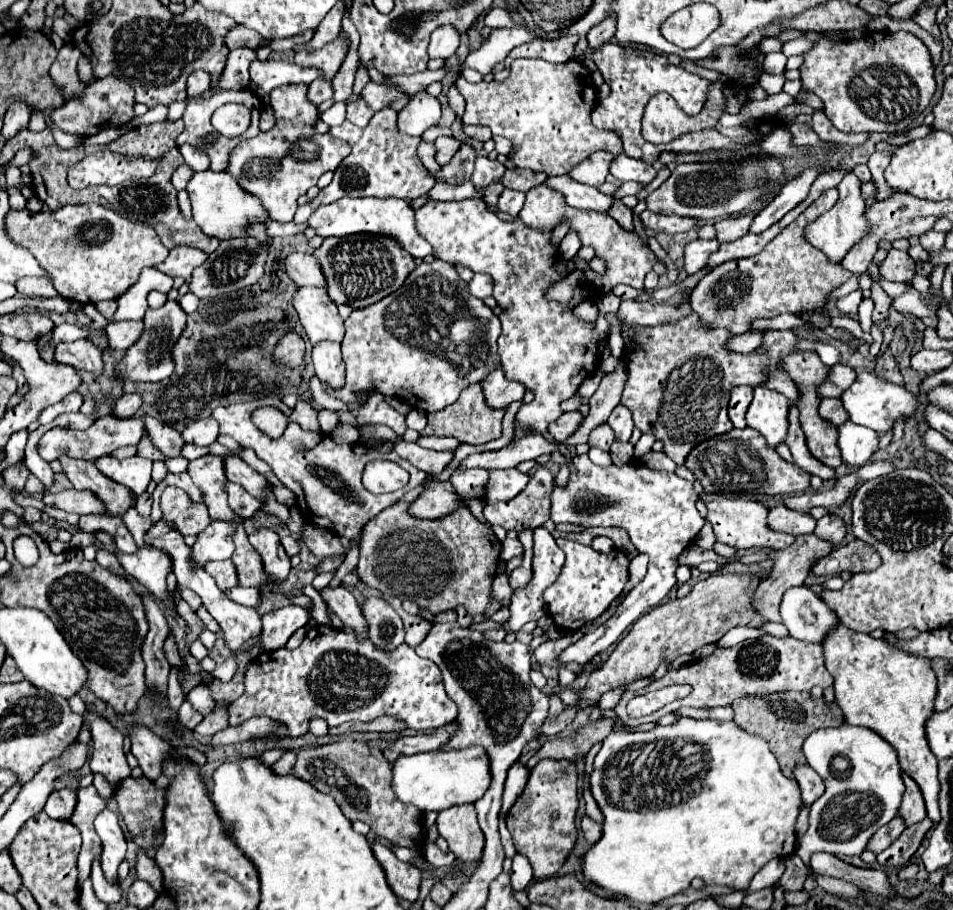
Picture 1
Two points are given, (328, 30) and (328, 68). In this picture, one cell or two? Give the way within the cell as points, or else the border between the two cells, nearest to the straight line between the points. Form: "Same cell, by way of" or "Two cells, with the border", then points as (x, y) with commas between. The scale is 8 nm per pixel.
Two cells, with the border (293, 54), (298, 53), (302, 50), (323, 48), (327, 43), (333, 42), (335, 39), (338, 39), (340, 37), (340, 34), (343, 33)

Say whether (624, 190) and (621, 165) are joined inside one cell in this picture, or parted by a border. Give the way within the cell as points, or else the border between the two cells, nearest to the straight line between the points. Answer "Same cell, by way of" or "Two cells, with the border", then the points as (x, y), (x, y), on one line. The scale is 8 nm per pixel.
Two cells, with the border (621, 183), (634, 181), (641, 182), (645, 185)

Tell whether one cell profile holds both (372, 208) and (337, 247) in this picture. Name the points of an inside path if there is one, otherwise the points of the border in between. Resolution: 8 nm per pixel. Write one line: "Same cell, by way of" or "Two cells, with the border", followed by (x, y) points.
Two cells, with the border (323, 238), (349, 237), (357, 233), (379, 234), (383, 237), (394, 238), (415, 259)

